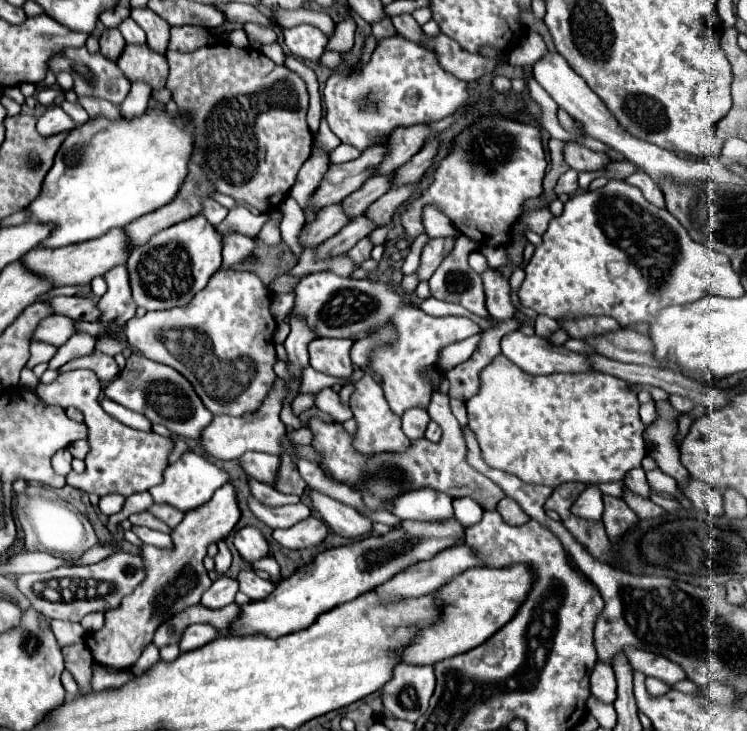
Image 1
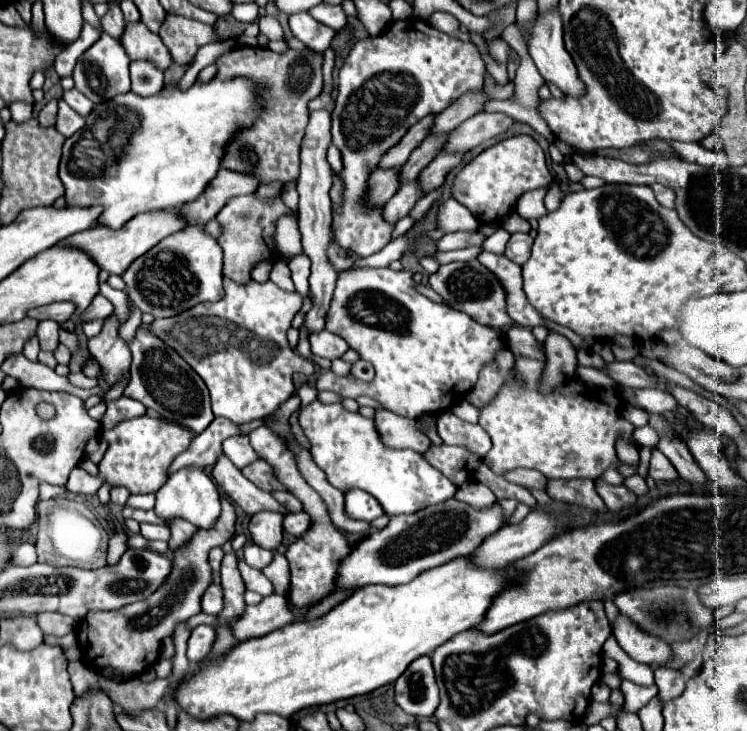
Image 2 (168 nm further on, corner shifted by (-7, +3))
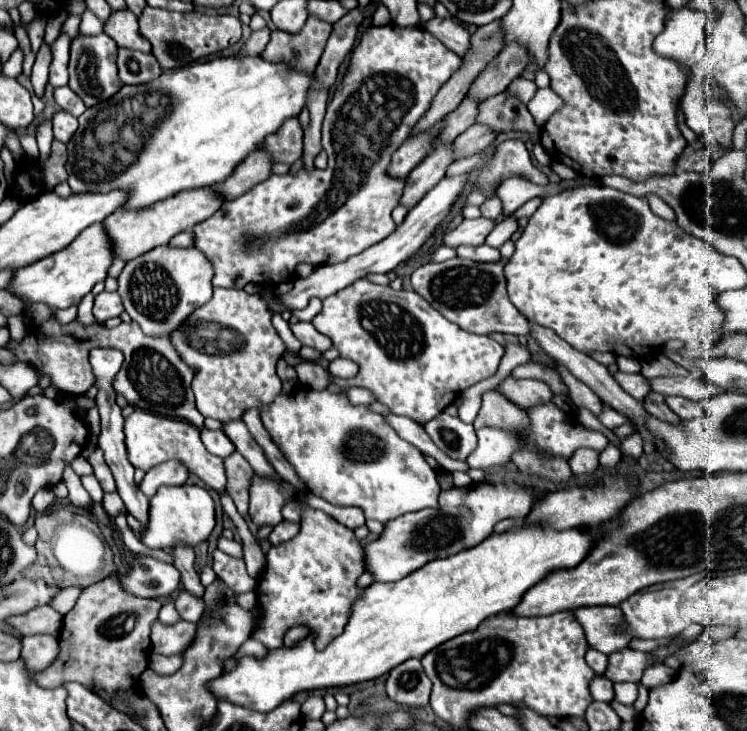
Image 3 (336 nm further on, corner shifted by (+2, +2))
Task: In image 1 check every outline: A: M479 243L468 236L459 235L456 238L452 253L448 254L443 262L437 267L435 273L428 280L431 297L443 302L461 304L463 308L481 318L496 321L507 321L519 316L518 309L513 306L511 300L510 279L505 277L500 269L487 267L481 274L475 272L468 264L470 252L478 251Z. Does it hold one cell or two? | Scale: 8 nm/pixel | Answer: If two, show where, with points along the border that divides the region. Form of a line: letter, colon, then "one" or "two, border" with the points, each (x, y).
A: two, border (480, 274), (486, 309), (490, 318)

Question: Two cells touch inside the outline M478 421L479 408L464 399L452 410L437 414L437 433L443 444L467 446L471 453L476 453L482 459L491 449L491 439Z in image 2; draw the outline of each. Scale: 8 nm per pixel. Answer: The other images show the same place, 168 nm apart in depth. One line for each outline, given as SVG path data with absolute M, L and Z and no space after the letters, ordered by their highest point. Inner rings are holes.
M465 399L459 403L459 405L452 407L452 412L456 417L463 419L463 421L476 423L479 421L479 408L474 407L471 403L468 403Z
M443 410L437 414L437 433L443 444L467 446L471 453L484 458L491 449L491 439L479 423L463 421L452 410Z

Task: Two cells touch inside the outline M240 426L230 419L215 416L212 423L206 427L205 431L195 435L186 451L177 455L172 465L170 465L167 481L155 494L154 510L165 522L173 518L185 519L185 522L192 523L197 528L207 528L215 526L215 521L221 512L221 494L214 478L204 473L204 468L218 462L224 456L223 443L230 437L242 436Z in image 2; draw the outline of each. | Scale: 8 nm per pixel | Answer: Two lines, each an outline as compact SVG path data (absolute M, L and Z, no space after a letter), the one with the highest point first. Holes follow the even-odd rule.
M215 416L205 431L195 435L186 451L177 455L168 473L174 473L183 467L208 467L218 462L224 456L223 443L230 437L242 436L240 426L230 419Z
M188 466L175 471L167 476L167 481L155 494L154 510L165 522L173 518L185 519L185 522L192 523L197 528L207 528L215 526L215 521L221 512L221 494L214 478L204 473L204 468Z

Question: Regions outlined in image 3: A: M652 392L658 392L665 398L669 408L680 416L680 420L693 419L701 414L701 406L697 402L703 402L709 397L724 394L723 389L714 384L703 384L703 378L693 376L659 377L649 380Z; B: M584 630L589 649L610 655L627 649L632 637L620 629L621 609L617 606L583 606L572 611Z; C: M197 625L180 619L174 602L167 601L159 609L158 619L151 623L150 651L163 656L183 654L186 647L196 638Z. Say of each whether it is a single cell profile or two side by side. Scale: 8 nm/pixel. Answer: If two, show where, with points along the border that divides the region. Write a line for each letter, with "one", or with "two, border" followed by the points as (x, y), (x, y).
A: two, border (668, 397), (671, 395), (682, 396), (696, 402)
B: one
C: two, border (179, 618), (170, 624), (158, 620)

